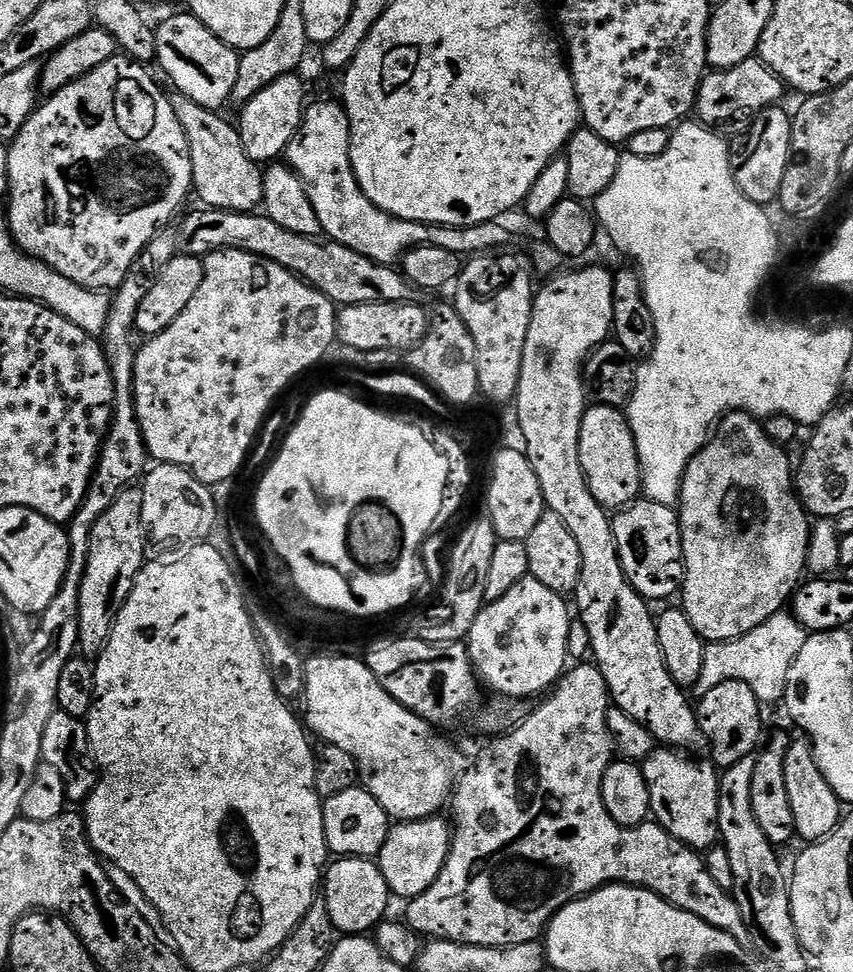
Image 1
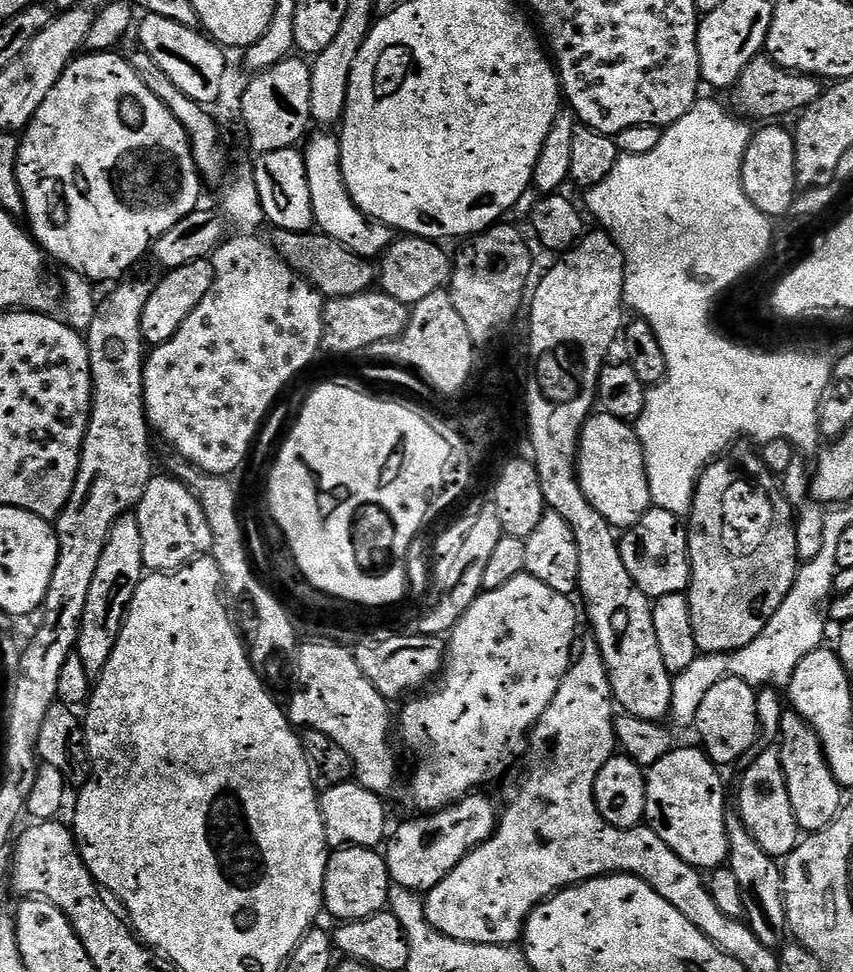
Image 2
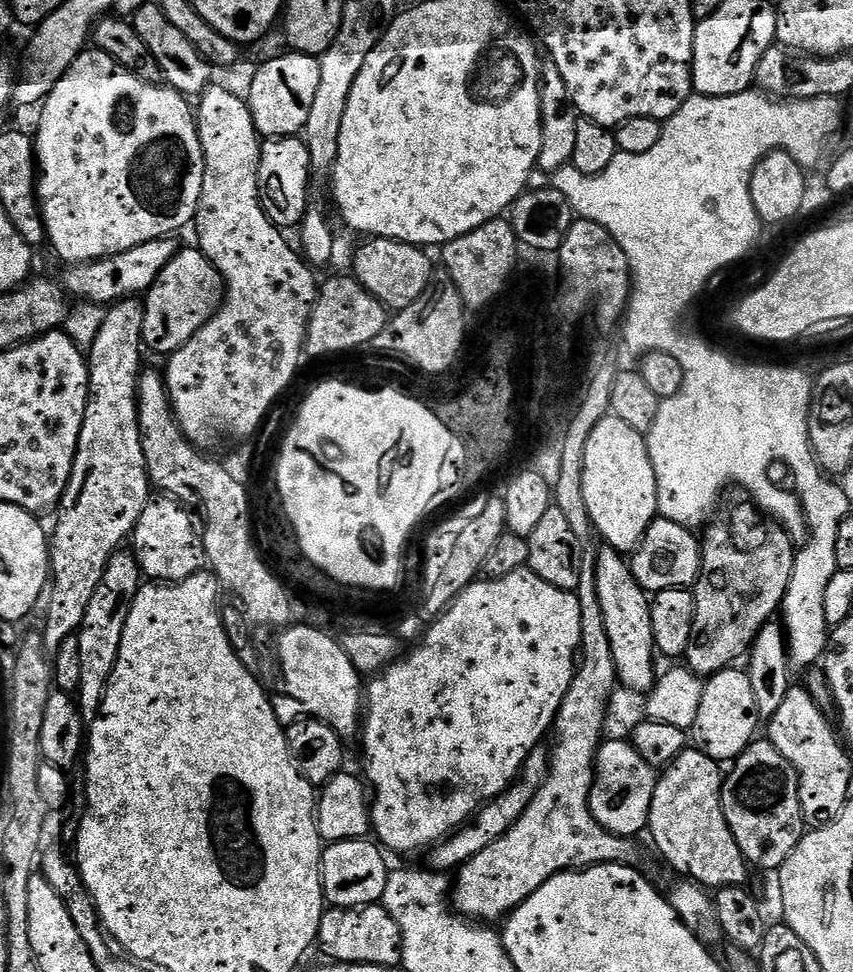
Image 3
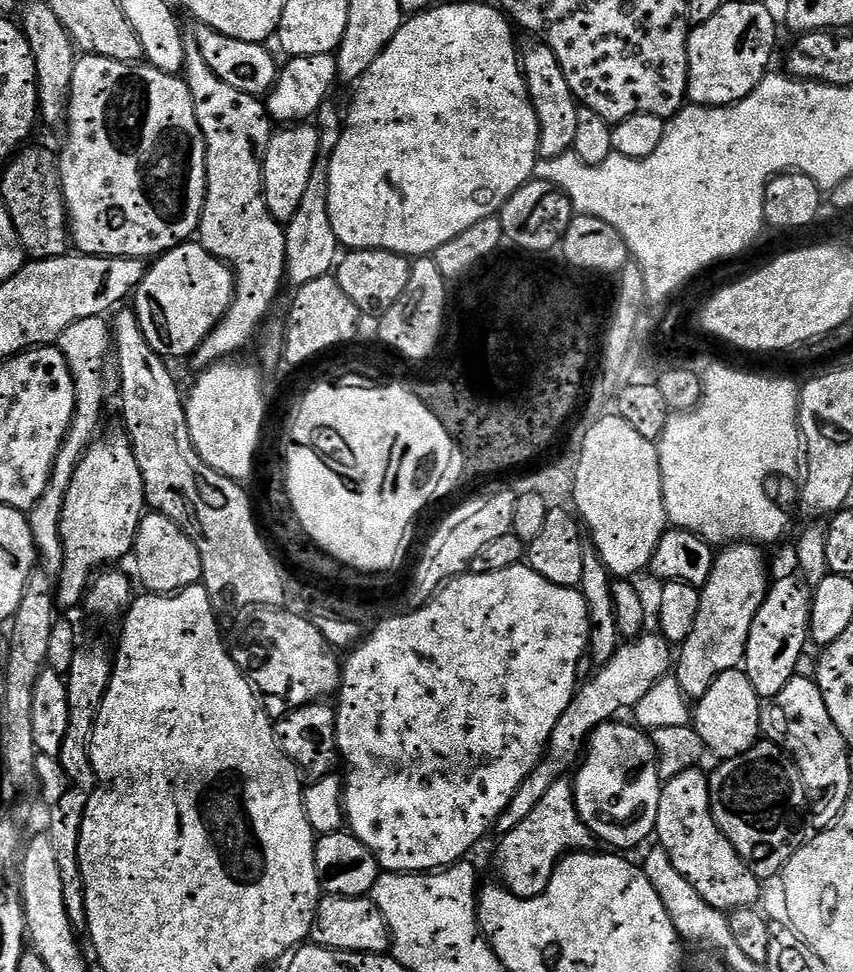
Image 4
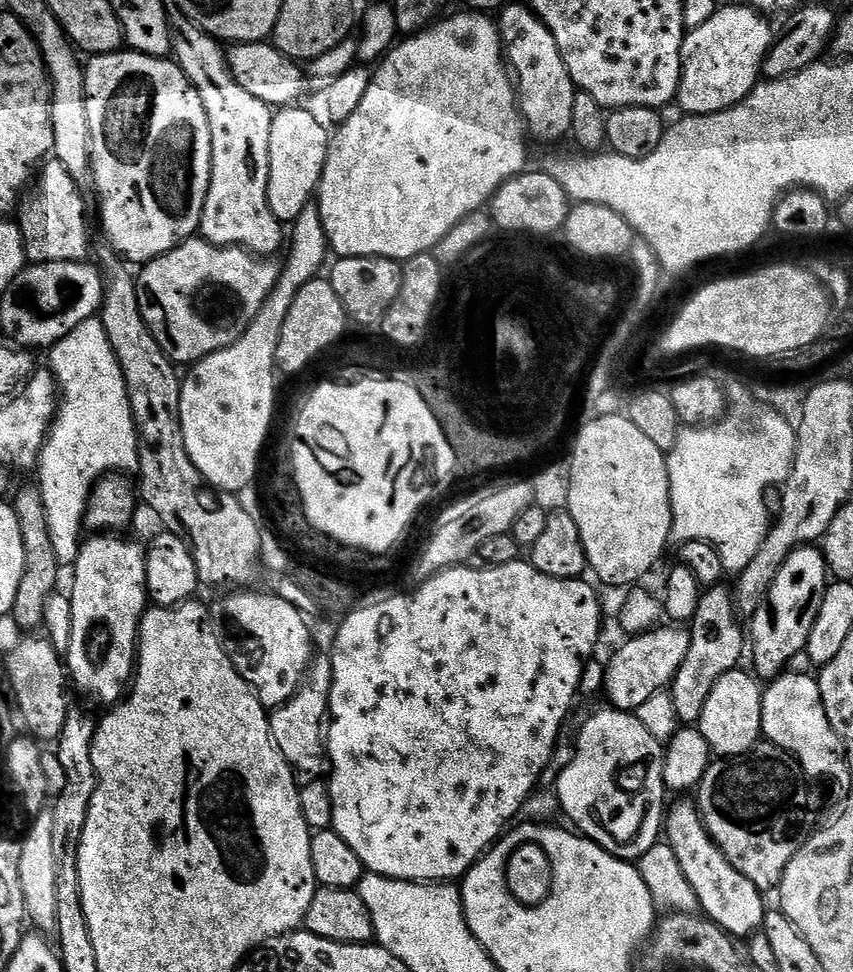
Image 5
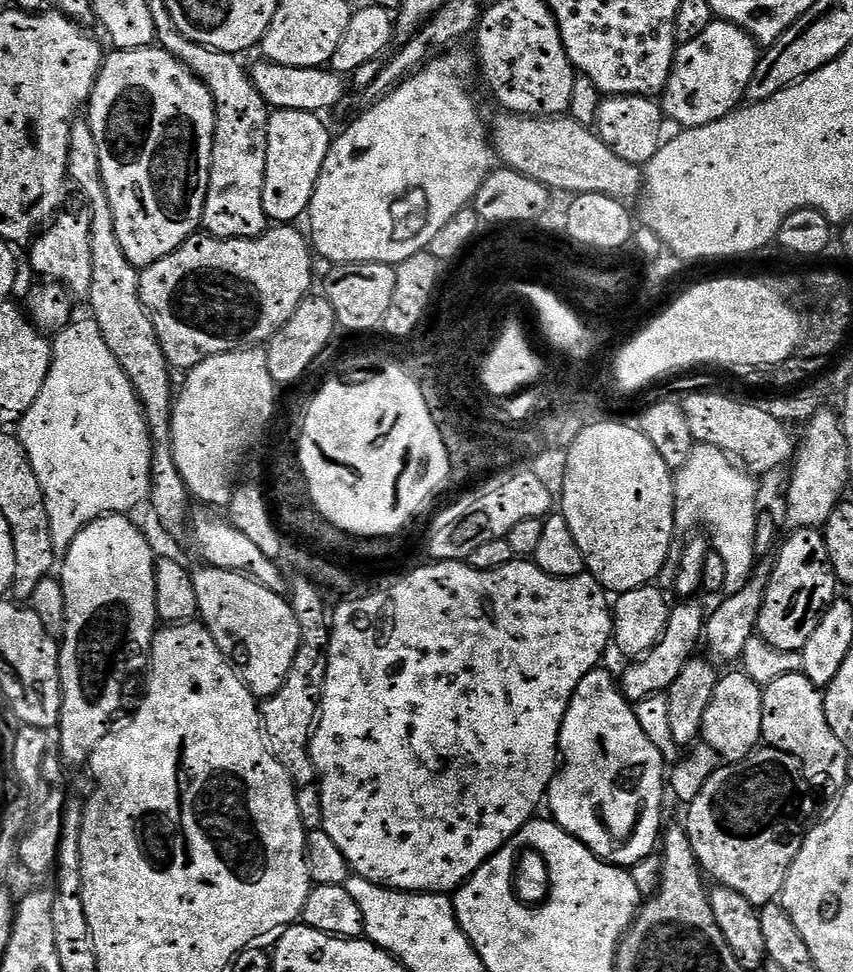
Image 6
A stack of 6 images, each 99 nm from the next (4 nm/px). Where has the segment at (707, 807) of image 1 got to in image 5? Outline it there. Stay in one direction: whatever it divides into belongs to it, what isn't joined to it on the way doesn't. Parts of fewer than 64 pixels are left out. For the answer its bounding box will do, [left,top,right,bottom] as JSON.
[662,798,765,938]

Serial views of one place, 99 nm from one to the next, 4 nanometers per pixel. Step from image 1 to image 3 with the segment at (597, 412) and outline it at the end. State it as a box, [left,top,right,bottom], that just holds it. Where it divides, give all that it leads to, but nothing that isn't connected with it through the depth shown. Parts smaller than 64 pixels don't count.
[582,414,658,554]

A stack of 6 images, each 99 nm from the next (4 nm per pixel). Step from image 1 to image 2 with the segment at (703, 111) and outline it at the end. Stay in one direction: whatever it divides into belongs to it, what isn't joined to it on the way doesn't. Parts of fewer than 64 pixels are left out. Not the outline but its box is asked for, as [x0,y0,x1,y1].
[731,54,825,122]

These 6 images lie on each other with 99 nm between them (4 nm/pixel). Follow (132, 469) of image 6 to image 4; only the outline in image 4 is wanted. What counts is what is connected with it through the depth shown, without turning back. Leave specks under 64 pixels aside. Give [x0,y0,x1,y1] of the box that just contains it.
[27,316,112,578]

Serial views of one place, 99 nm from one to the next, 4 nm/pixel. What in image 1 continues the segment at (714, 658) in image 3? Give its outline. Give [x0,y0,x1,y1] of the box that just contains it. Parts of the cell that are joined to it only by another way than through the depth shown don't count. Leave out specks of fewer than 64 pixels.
[678,412,812,644]

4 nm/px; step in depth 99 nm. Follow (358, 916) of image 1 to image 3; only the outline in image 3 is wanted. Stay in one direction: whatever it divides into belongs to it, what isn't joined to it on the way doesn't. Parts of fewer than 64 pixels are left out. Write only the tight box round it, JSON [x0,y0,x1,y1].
[320,838,390,908]

